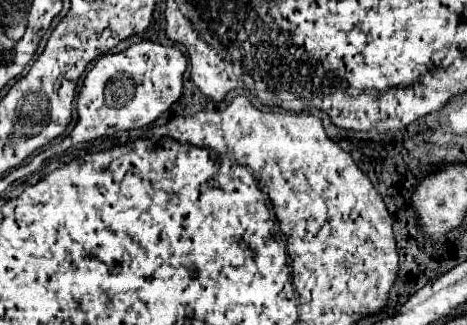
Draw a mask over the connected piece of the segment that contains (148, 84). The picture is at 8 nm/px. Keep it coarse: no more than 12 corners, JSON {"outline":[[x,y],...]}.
{"outline":[[140,41],[90,69],[70,141],[150,125],[180,99],[178,47]]}

